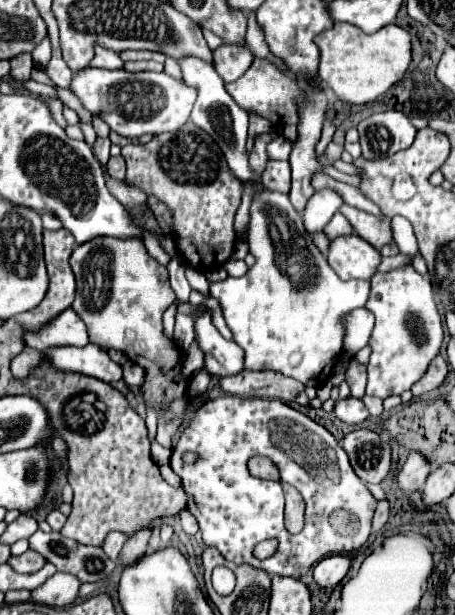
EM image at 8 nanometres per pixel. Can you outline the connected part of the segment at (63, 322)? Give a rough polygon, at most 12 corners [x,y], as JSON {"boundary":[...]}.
{"boundary":[[75,310],[61,312],[41,332],[25,334],[27,346],[91,344]]}

